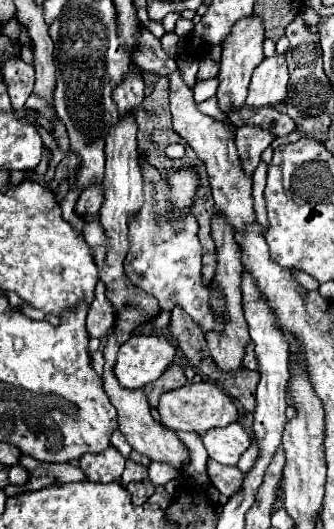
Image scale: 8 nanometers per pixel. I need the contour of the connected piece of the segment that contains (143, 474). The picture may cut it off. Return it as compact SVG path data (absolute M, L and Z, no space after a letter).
M127 460L127 466L121 474L121 480L123 480L123 486L127 486L129 482L141 482L141 480L147 480L147 468L141 466L141 464L135 464L131 460Z

